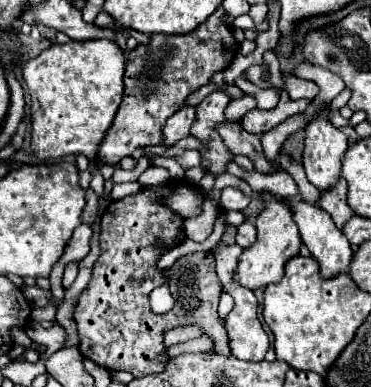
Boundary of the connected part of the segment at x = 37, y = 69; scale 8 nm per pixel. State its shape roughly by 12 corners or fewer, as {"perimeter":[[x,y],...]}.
{"perimeter":[[94,39],[24,65],[38,159],[98,145],[122,101],[124,51]]}

